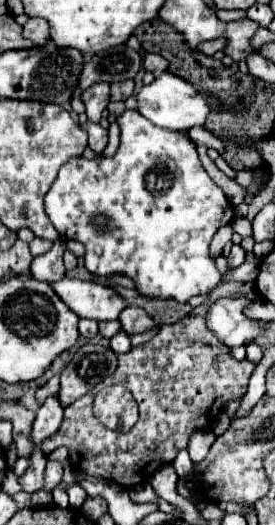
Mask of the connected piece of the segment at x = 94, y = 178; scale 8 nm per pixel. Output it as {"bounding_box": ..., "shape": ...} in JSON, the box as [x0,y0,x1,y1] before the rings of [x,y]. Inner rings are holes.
{"bounding_box":[46,110,234,302],"shape":[[[124,110],[118,118],[116,118],[118,126],[120,126],[120,148],[118,152],[112,156],[112,158],[96,158],[96,160],[86,160],[86,158],[72,158],[68,160],[60,172],[58,172],[58,178],[54,180],[54,184],[50,186],[48,194],[46,194],[46,214],[50,218],[50,222],[54,224],[54,228],[58,230],[60,238],[62,240],[78,240],[86,246],[86,268],[92,272],[92,274],[102,274],[102,276],[108,276],[108,274],[126,274],[130,276],[134,282],[136,282],[136,290],[146,296],[146,298],[174,298],[176,302],[188,302],[192,296],[200,296],[200,294],[210,294],[218,282],[222,280],[220,272],[216,270],[214,262],[208,258],[208,246],[210,246],[210,240],[212,236],[216,234],[216,230],[220,226],[226,226],[234,220],[234,208],[230,204],[230,200],[226,198],[226,194],[212,182],[212,178],[208,176],[208,172],[202,168],[200,160],[198,160],[198,154],[196,154],[196,146],[194,142],[186,136],[186,134],[178,134],[174,130],[162,130],[154,124],[150,124],[140,112],[136,110]],[[102,214],[106,216],[106,226],[108,230],[102,234],[98,234],[98,230],[94,228],[94,218]]]}

